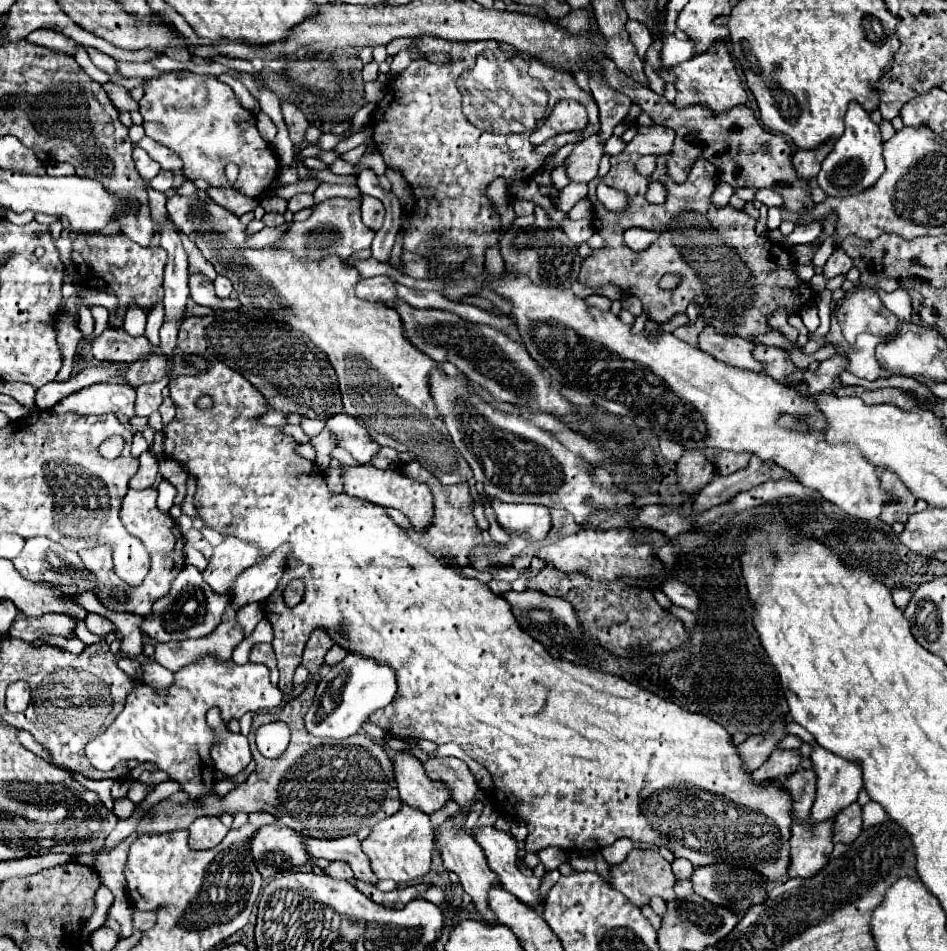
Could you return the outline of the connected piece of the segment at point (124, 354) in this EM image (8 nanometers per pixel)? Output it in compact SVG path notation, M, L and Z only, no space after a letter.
M111 326L93 342L93 356L99 362L123 362L131 364L145 354L151 354L153 346L145 336L133 338L123 328L113 330Z

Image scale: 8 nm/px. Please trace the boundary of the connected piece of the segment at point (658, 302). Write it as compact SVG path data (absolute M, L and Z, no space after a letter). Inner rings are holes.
M657 124L647 128L639 126L637 136L627 144L627 152L611 158L611 182L607 182L607 186L627 194L627 212L635 214L637 210L643 210L645 214L651 214L651 218L661 216L657 226L651 226L651 230L661 234L659 240L637 254L623 244L623 232L601 230L599 234L607 240L607 248L595 250L591 258L583 260L579 282L595 290L605 284L623 288L625 294L637 296L643 302L643 308L651 314L653 322L663 324L671 320L677 312L685 312L687 304L695 300L705 314L705 324L711 324L721 332L737 334L767 346L789 346L789 340L783 334L769 328L767 316L781 306L799 312L805 302L815 298L813 290L797 280L789 252L755 234L755 220L749 214L731 206L719 210L711 206L709 198L717 184L717 170L709 166L709 162L697 162L685 184L675 184L665 178L665 158L669 156L667 152L673 146L673 138L675 134L669 128ZM645 154L657 156L657 168L651 176L635 172L635 160ZM653 180L667 186L667 200L659 206L645 200L645 192ZM785 258L789 258L785 262L787 266L781 268L781 260ZM669 272L681 274L683 278L673 292L659 288L661 276Z

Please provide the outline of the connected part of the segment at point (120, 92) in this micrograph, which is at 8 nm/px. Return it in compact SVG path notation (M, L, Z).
M103 84L103 88L105 88L105 92L107 92L107 96L111 98L111 102L113 102L113 106L117 108L117 112L133 112L133 110L137 110L137 102L131 98L131 94L129 94L129 90L127 88L123 88L123 86L117 86L117 84Z

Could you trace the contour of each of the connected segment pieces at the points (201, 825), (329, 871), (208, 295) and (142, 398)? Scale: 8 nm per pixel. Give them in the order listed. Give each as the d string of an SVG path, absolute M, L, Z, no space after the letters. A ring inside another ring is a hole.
M201 816L189 826L189 848L191 850L215 848L225 838L227 832L229 828L223 826L217 816Z
M331 862L323 872L325 872L329 878L347 880L347 882L353 880L353 870L351 870L349 864L345 864L345 862Z
M191 274L189 276L189 288L191 288L191 298L195 304L199 306L211 306L211 308L221 308L221 310L231 310L231 308L239 308L239 302L235 298L227 298L227 300L219 300L215 296L213 290L213 282L203 276L203 274Z
M161 378L151 384L143 384L137 388L137 400L135 400L135 416L149 416L155 412L163 400L163 388L169 384L169 378Z

